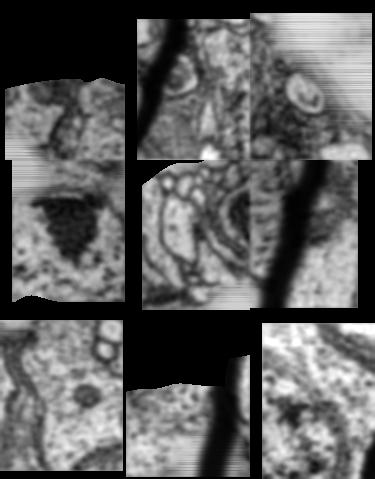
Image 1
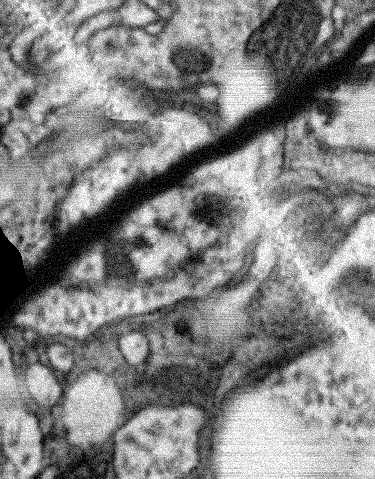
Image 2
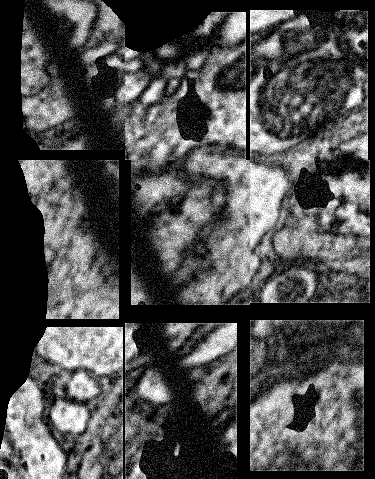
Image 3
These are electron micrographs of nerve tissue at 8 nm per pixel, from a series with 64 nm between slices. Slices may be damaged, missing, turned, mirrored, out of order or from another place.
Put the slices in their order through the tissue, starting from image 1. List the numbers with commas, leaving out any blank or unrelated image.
1, 3, 2

